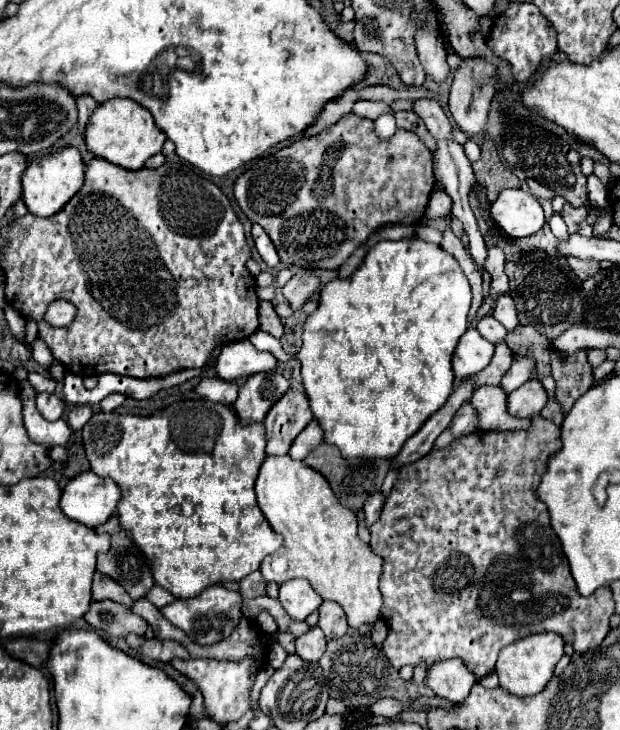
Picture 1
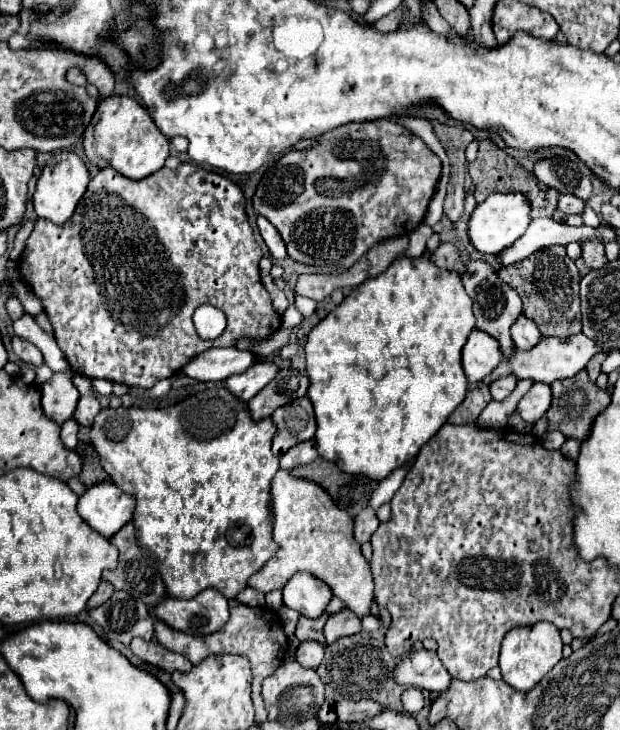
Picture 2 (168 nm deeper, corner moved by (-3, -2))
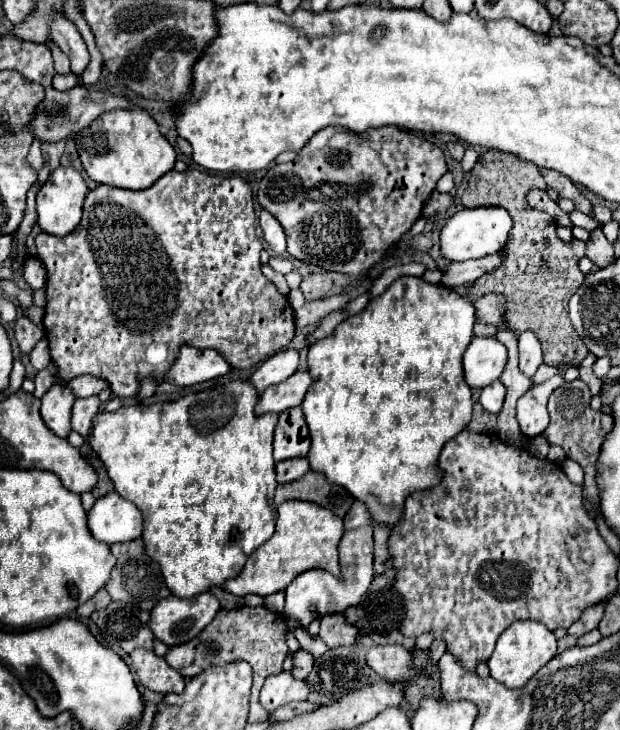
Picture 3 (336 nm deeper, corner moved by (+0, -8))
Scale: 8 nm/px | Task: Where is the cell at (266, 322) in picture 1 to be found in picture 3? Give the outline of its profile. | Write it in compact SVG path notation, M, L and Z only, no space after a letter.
M268 264L266 266L262 266L262 274L278 288L278 292L282 294L282 296L288 296L288 292L290 292L290 288L286 286L286 282L284 282L284 276L282 274L278 274L278 272L274 272Z

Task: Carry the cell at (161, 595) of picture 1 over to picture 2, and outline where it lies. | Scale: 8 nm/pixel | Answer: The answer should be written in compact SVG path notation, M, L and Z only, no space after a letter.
M101 580L99 582L99 588L97 588L97 592L89 598L89 602L87 602L87 608L91 610L91 608L97 608L97 606L101 606L103 602L107 602L109 598L111 598L111 594L113 594L113 586L109 584L109 582L105 582L105 580Z

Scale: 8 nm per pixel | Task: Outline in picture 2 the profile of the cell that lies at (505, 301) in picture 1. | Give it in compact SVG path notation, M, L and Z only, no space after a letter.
M521 316L519 322L515 322L515 326L511 328L511 336L513 336L513 342L515 342L515 350L531 350L543 338L537 324L531 322L525 316Z

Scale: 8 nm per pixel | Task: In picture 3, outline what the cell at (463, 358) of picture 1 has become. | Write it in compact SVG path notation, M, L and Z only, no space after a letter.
M474 336L464 352L464 378L470 388L484 388L500 378L506 366L506 348L496 338Z

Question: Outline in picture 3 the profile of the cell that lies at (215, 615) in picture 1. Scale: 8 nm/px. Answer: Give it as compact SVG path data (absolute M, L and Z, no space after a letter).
M210 592L198 594L190 600L168 596L160 600L152 614L150 628L158 640L168 646L184 644L196 638L218 614L220 604Z

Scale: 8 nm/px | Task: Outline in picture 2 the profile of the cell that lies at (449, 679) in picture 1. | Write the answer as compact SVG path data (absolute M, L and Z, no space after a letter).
M411 650L395 668L395 682L407 688L443 692L451 684L451 676L435 652Z

